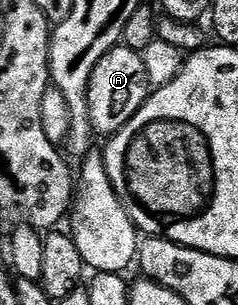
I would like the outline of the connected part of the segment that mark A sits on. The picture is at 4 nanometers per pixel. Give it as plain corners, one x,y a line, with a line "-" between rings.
121,43
110,50
94,67
88,88
88,106
92,112
92,128
97,134
115,135
122,131
134,115
148,102
150,86
143,56

